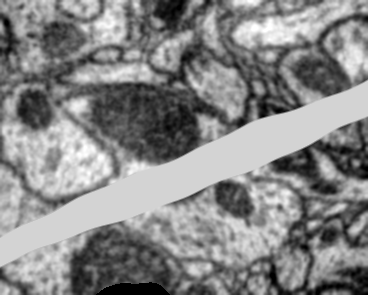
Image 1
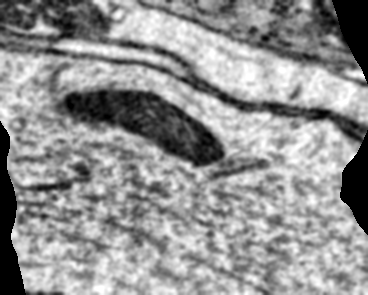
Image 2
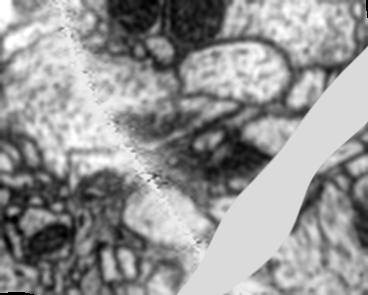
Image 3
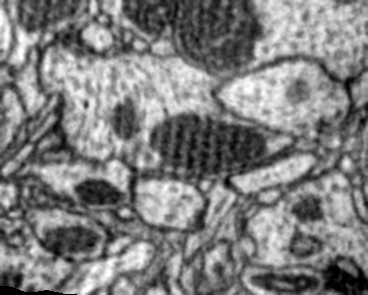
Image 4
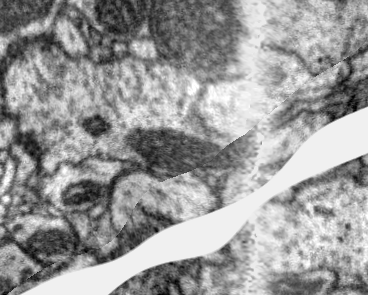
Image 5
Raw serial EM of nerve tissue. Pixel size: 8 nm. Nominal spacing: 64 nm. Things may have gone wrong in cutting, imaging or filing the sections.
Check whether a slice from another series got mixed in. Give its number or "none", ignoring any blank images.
2

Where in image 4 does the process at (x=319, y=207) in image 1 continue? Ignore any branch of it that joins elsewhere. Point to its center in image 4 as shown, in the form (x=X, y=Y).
(x=54, y=139)

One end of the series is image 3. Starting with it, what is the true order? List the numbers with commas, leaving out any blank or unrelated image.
3, 5, 4, 1

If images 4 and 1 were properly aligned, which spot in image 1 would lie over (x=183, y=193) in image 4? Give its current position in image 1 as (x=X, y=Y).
(x=195, y=80)

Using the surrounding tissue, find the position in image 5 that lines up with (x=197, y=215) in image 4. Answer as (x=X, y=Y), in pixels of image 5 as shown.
(x=199, y=207)

